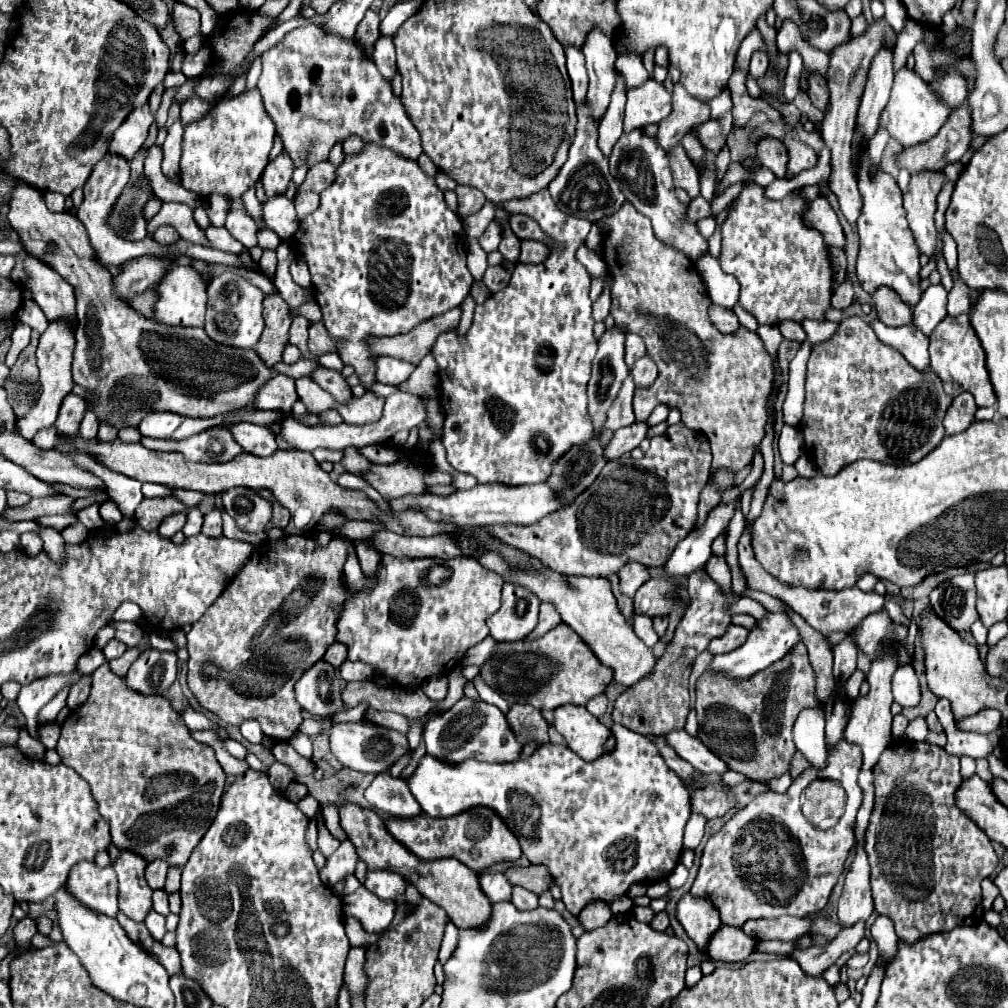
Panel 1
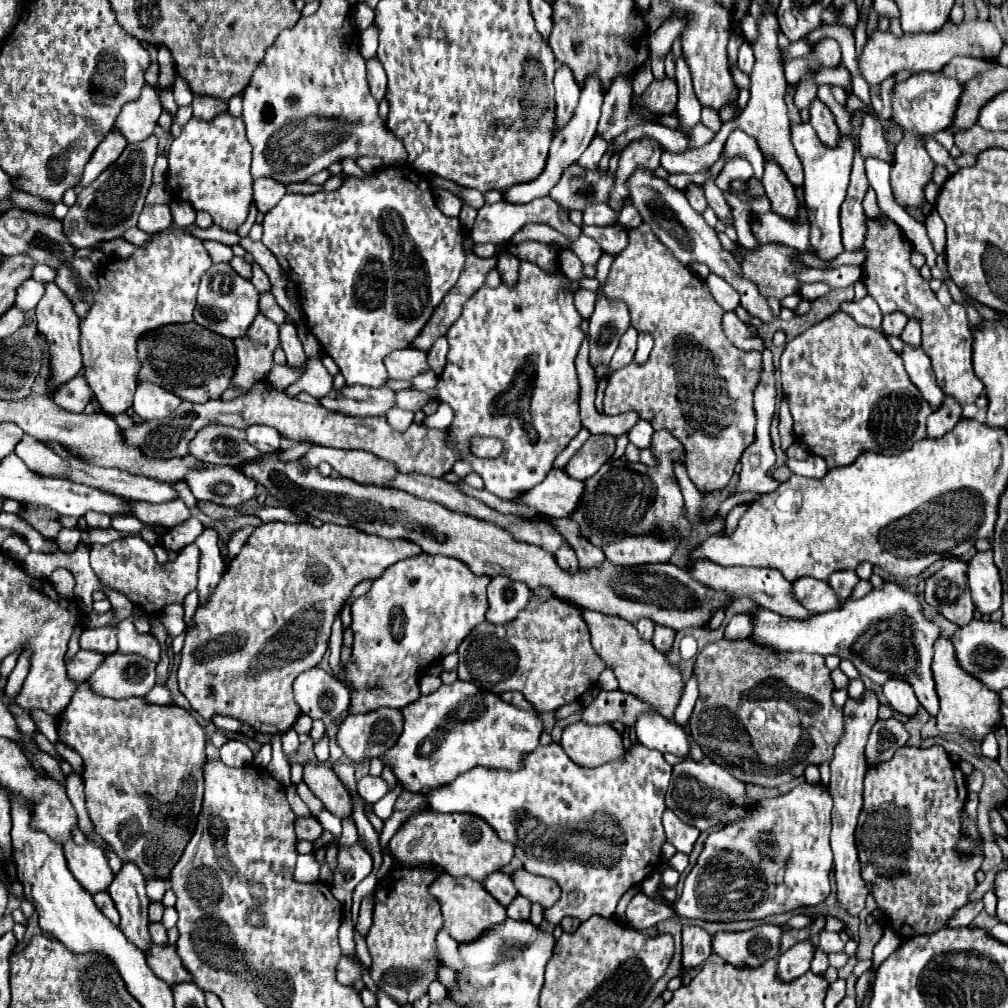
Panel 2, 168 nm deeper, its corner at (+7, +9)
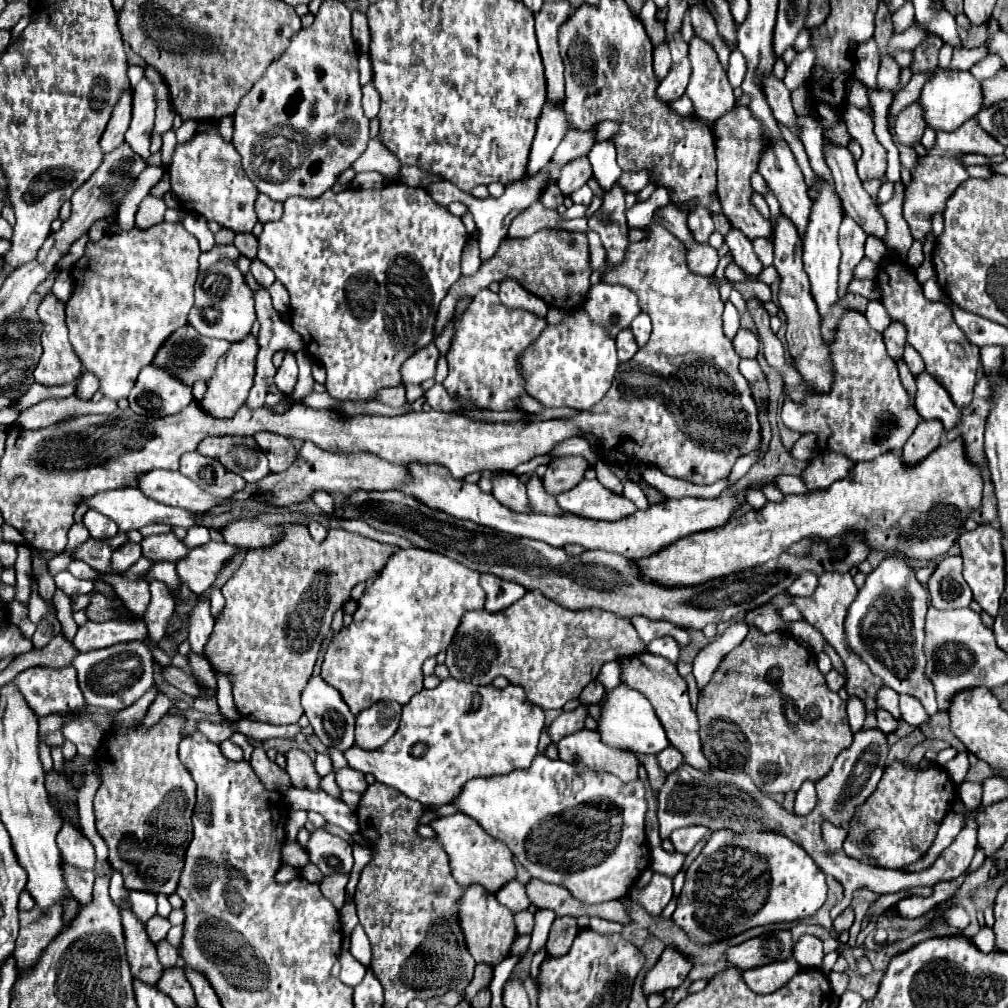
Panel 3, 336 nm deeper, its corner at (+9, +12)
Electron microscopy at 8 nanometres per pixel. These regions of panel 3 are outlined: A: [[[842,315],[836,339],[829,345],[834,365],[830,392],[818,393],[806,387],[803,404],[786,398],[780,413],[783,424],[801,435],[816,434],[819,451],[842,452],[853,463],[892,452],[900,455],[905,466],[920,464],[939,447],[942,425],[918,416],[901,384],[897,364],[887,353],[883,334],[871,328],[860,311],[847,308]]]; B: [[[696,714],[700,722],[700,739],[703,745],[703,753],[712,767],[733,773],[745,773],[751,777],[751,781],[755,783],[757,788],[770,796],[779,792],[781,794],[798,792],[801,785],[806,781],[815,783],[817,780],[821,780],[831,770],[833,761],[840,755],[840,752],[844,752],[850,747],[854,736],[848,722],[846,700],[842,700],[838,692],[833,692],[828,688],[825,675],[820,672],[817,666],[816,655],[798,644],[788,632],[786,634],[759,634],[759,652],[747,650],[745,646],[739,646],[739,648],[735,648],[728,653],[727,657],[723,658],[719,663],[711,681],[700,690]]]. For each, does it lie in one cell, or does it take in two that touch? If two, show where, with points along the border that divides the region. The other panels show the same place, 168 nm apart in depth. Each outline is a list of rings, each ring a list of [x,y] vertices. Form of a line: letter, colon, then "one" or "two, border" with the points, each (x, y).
A: two, border (920, 419), (904, 441), (899, 453)
B: one

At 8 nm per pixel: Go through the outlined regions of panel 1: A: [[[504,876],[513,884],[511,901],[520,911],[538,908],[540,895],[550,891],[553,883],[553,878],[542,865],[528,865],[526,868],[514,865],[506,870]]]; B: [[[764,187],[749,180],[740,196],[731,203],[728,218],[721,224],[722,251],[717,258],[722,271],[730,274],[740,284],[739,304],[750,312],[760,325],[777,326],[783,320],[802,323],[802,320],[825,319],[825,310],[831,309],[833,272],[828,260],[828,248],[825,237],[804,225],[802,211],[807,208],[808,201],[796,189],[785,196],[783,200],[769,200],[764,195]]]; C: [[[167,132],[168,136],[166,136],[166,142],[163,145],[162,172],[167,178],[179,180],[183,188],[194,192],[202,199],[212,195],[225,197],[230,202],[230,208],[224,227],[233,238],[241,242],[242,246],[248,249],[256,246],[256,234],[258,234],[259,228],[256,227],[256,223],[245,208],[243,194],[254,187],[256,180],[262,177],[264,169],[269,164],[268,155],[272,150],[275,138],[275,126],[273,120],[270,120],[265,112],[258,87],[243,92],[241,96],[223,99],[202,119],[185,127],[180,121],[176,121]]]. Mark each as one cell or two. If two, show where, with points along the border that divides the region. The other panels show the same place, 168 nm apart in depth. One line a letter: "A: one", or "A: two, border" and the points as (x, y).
A: two, border (513, 886), (524, 887), (539, 896)
B: one
C: two, border (184, 127), (178, 163), (179, 179)

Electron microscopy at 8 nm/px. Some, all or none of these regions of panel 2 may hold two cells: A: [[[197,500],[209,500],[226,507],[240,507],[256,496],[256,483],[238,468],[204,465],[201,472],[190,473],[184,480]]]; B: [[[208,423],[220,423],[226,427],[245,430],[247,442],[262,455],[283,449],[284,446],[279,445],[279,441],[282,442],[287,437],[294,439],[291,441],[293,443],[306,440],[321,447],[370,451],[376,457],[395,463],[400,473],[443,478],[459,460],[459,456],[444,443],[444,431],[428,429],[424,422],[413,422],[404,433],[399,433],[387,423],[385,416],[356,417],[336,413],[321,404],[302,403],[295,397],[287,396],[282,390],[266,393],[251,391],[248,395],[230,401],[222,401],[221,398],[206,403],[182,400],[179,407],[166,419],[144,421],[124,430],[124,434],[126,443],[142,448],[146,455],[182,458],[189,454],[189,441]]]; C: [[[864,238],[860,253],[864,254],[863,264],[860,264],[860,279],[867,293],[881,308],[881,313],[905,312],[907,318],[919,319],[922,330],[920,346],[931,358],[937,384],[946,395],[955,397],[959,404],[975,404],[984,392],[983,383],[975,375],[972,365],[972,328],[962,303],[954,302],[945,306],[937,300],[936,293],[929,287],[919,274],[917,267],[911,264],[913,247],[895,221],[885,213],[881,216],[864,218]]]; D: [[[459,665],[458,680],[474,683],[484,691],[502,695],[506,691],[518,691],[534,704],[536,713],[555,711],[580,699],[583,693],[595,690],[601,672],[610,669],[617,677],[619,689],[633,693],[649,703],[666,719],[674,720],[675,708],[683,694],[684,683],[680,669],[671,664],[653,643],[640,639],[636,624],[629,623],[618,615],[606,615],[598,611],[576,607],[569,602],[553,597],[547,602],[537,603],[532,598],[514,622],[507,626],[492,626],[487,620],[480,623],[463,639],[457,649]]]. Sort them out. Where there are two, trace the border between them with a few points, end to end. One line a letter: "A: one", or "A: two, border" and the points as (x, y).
A: one
B: two, border (243, 429), (251, 424), (267, 425), (272, 427), (282, 438)
C: one
D: two, border (578, 607), (589, 633), (592, 649), (606, 667)

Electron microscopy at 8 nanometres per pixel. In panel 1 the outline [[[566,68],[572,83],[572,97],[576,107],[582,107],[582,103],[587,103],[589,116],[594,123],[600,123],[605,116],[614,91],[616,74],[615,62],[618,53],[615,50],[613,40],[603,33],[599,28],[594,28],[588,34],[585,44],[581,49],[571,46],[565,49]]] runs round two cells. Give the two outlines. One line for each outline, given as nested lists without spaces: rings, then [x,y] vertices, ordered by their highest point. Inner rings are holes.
[[[599,28],[592,29],[581,50],[589,79],[585,103],[589,116],[598,124],[611,101],[617,74],[615,62],[619,55],[613,40]]]
[[[574,46],[566,48],[565,51],[567,73],[572,83],[572,97],[576,107],[582,107],[589,86],[583,52]]]

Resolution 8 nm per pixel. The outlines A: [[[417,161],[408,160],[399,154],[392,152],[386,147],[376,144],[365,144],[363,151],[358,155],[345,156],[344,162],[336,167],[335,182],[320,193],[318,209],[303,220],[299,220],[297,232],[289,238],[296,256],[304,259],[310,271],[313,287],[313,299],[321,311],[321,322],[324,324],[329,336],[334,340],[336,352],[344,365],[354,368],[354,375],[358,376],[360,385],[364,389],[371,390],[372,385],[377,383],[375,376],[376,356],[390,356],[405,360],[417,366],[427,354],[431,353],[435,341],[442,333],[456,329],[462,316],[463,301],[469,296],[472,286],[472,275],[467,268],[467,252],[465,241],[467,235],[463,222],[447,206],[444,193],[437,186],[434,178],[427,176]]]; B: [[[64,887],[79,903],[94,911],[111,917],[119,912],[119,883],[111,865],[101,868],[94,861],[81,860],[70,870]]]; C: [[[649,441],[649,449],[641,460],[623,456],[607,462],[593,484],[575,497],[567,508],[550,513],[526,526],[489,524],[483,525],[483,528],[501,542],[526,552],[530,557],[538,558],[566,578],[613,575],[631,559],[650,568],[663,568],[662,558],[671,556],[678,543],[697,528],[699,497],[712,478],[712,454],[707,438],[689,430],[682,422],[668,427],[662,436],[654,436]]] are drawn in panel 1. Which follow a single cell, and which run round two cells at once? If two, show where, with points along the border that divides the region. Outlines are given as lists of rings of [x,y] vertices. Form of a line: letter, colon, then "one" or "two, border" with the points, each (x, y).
A: two, border (460, 307), (423, 320), (405, 333), (370, 338), (367, 346), (376, 355)
B: one
C: one

